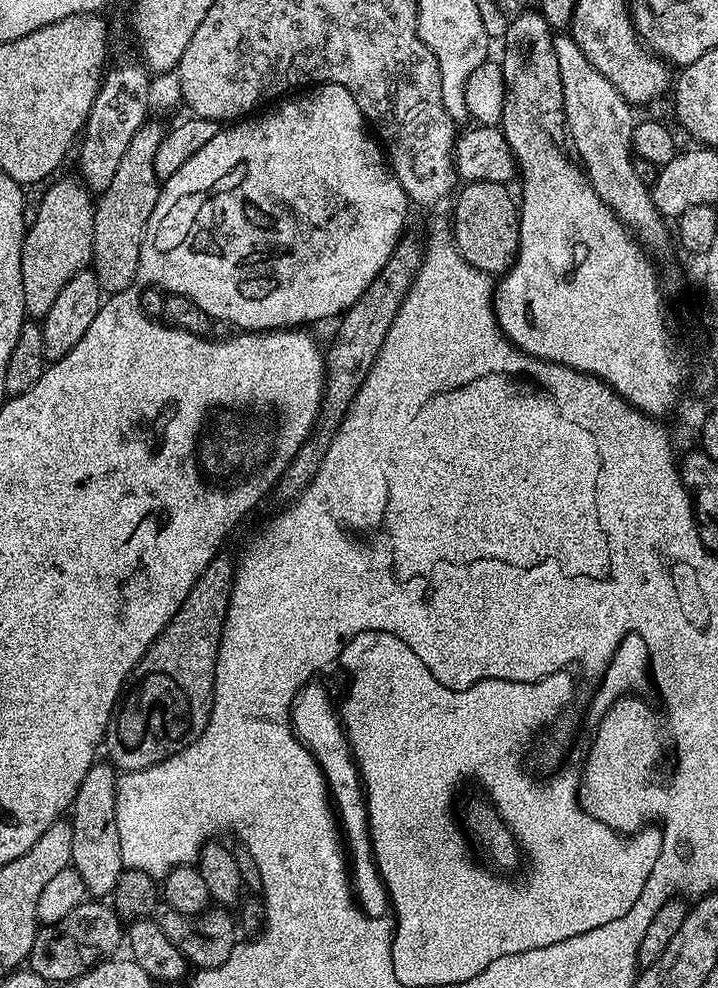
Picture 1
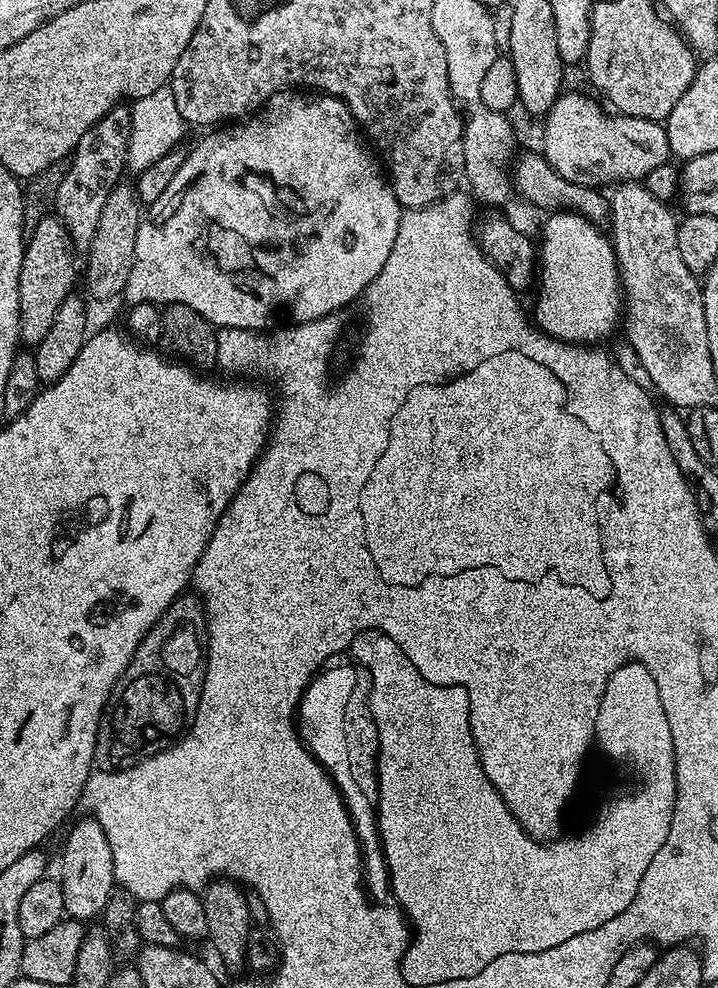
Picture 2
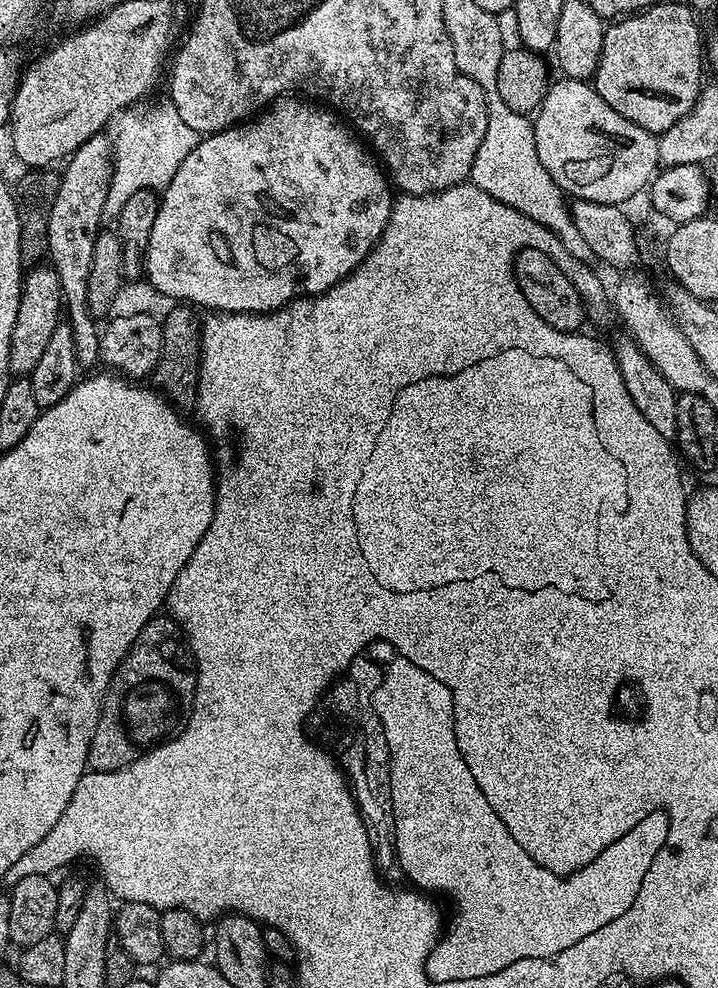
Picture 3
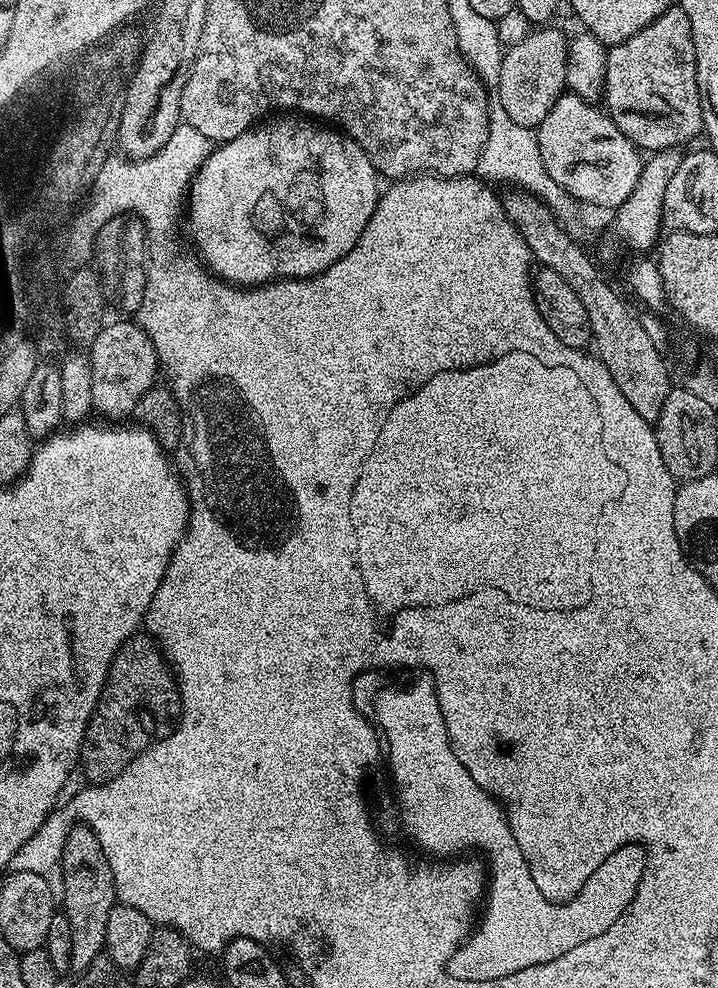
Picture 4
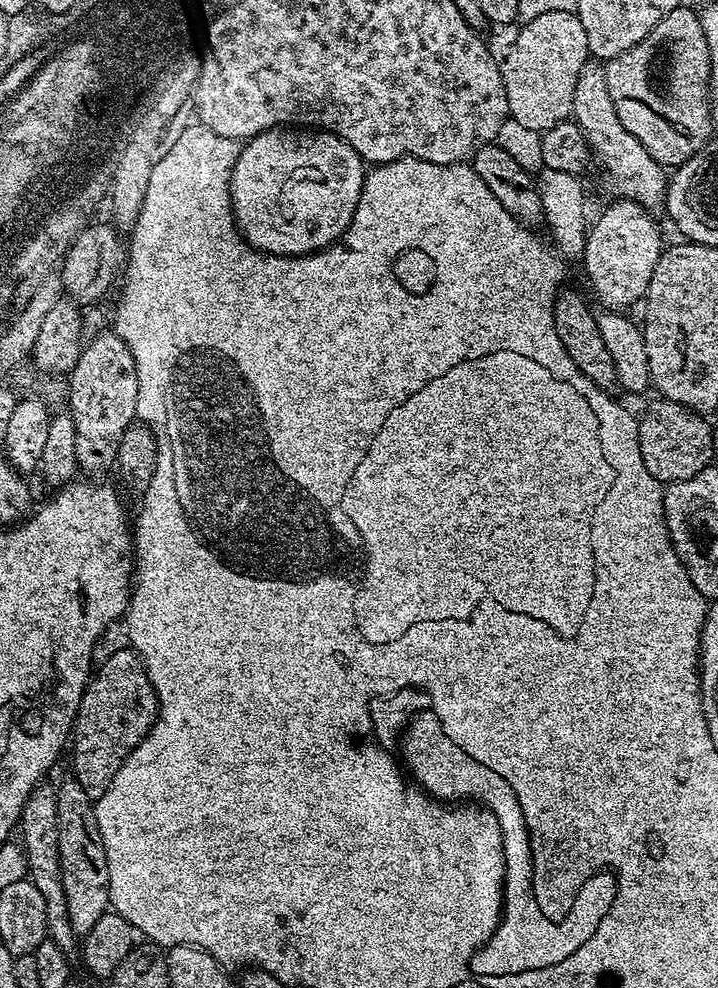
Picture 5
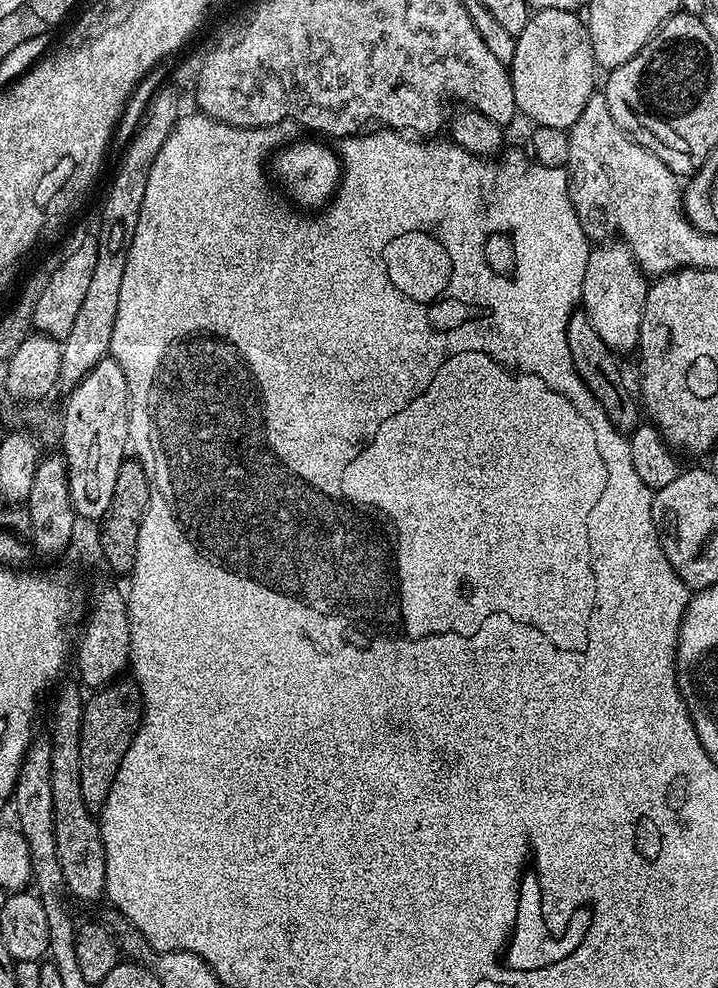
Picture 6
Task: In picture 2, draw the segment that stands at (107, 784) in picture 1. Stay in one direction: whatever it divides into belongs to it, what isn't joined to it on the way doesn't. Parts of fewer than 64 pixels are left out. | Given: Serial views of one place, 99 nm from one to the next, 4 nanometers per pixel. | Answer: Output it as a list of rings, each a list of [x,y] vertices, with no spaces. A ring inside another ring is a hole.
[[[91,818],[80,820],[68,832],[64,849],[60,852],[58,879],[64,895],[65,917],[81,922],[94,921],[104,911],[117,887],[114,874],[114,858],[110,854],[110,842],[106,842],[106,830]]]

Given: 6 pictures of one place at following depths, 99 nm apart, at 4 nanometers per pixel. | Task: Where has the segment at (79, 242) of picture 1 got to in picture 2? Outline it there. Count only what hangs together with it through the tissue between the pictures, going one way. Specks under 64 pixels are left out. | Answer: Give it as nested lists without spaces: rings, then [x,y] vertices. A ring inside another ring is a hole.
[[[45,214],[37,222],[36,228],[31,229],[24,246],[22,258],[22,270],[18,274],[18,310],[20,311],[20,344],[35,346],[46,338],[50,325],[58,314],[58,306],[66,302],[68,296],[73,295],[76,284],[76,260],[74,245],[70,239],[70,233],[64,224],[52,214]]]

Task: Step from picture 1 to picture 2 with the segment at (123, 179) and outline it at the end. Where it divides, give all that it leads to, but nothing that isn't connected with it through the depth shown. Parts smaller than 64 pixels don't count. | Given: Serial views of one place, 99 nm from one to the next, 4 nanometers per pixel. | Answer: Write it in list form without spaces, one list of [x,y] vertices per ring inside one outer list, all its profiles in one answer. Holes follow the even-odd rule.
[[[121,182],[114,190],[110,190],[110,198],[106,198],[106,206],[102,206],[102,218],[98,218],[98,230],[94,234],[94,242],[90,242],[86,259],[88,259],[88,292],[96,300],[112,300],[124,291],[130,278],[130,266],[134,266],[134,238],[138,238],[138,226],[142,219],[142,205],[131,183]]]

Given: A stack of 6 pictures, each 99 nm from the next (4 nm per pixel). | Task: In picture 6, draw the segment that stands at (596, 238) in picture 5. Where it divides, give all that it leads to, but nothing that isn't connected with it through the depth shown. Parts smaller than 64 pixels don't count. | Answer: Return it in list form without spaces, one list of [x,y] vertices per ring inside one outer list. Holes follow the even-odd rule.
[[[600,242],[589,251],[586,278],[582,282],[580,304],[590,318],[590,326],[598,330],[602,342],[617,354],[623,354],[640,343],[642,310],[646,306],[649,281],[640,271],[632,251],[623,242]]]

